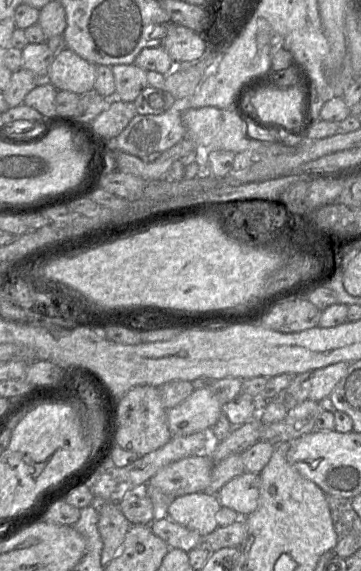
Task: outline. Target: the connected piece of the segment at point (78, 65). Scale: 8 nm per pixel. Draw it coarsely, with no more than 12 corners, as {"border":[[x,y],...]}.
{"border":[[65,48],[48,77],[58,91],[93,90],[96,65]]}

